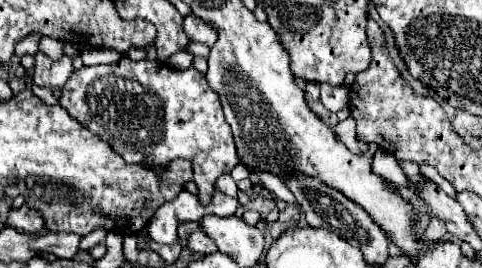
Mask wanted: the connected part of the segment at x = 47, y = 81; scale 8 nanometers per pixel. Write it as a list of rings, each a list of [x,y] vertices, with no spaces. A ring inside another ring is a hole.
[[[43,52],[35,54],[35,74],[33,82],[37,86],[49,86],[49,88],[61,88],[61,84],[73,74],[73,64],[69,56],[63,56],[61,60],[49,60]]]

